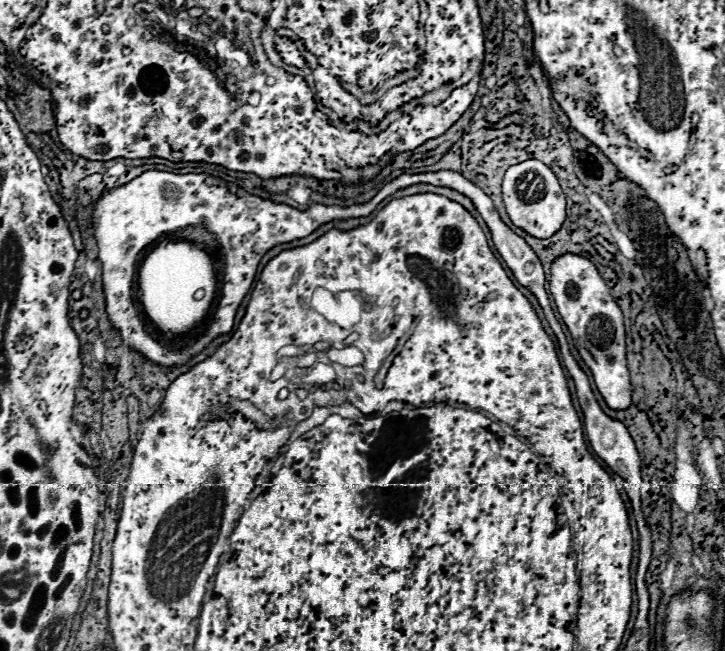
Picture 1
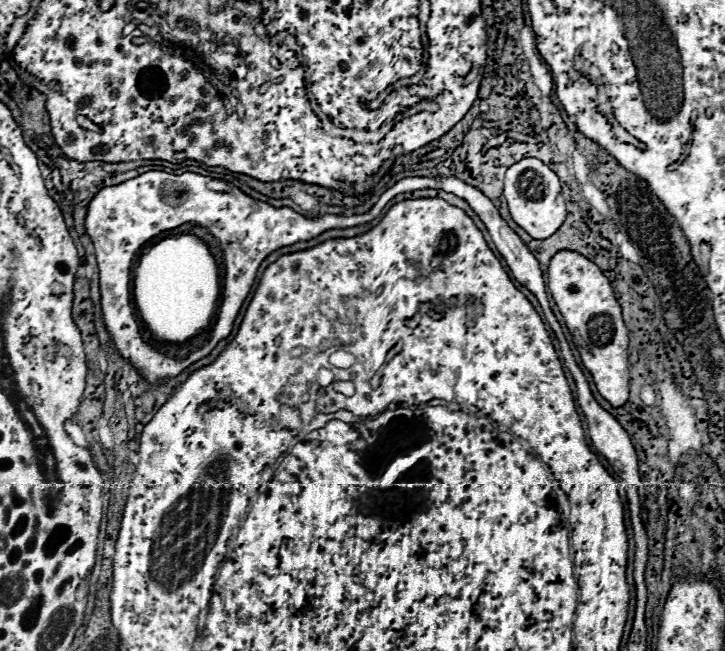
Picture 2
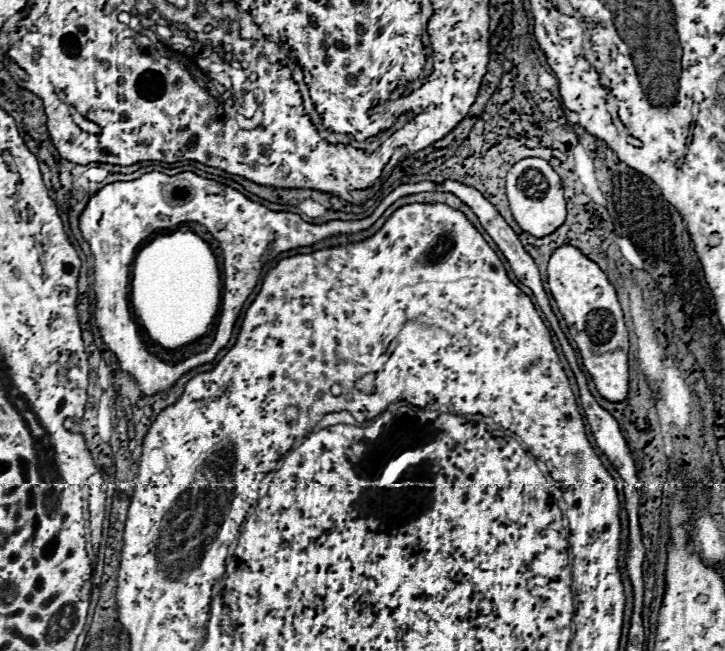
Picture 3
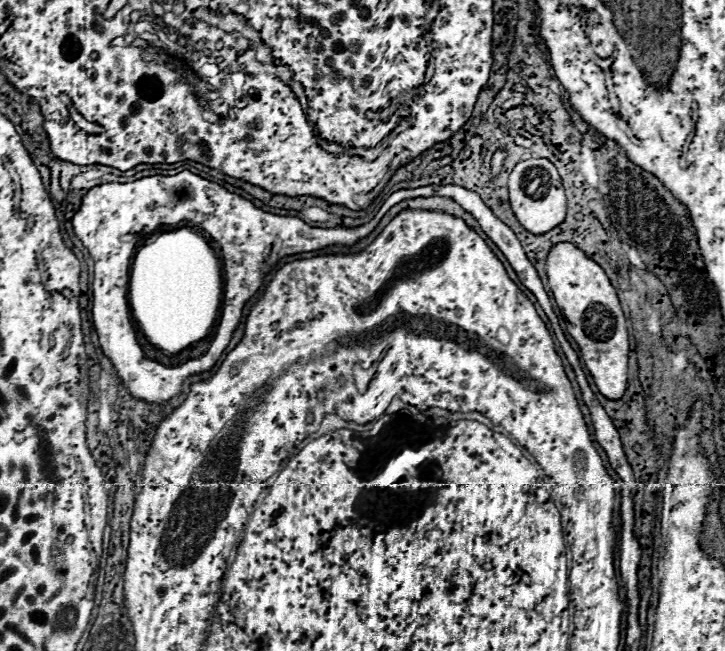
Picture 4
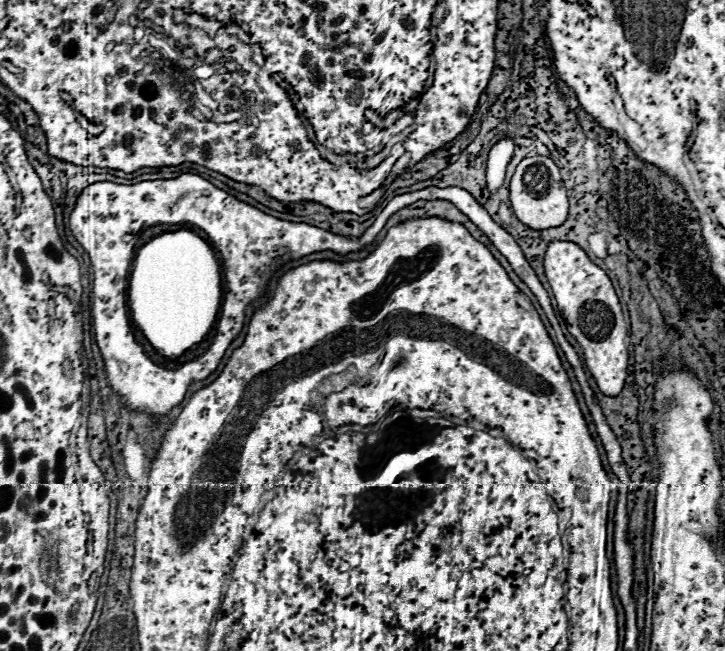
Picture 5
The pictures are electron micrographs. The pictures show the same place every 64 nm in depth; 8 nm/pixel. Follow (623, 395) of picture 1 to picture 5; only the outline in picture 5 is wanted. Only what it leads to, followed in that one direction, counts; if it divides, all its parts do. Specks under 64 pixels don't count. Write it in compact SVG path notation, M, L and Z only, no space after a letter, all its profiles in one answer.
M550 242L544 258L544 270L548 284L552 286L558 310L566 320L568 332L576 338L584 350L584 362L594 376L598 388L606 396L618 396L628 376L628 326L622 316L622 308L614 286L606 272L596 266L586 252L574 242Z

